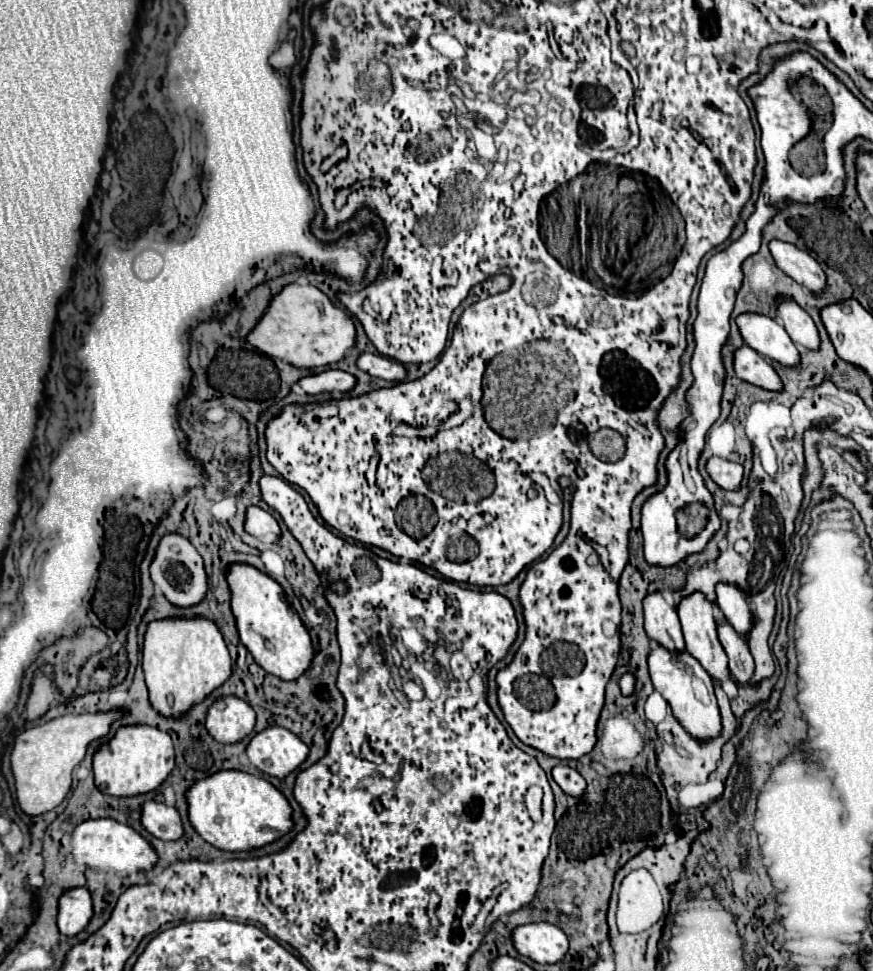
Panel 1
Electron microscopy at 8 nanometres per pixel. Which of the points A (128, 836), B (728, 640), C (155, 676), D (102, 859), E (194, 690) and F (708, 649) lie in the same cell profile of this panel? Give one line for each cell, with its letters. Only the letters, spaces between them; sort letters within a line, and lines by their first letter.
A D
B
C E
F

